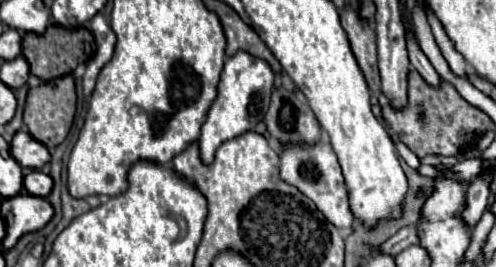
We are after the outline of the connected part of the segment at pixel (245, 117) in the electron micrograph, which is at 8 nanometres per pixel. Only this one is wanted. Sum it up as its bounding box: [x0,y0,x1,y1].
[198,51,274,165]

